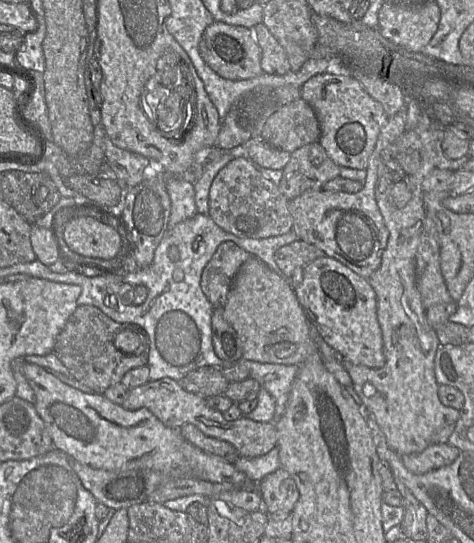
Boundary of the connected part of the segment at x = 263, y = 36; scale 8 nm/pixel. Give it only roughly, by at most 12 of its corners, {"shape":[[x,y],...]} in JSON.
{"shape":[[263,22],[250,29],[262,73],[290,72],[287,55]]}

